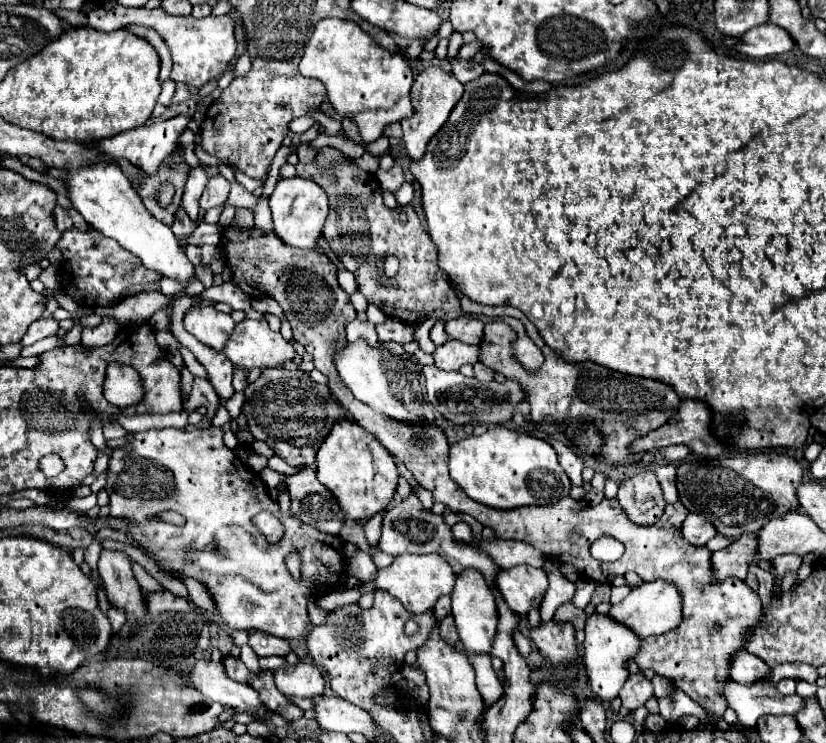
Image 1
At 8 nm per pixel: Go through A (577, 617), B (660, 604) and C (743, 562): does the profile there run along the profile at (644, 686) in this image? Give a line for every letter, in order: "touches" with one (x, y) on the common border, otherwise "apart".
A: apart
B: apart
C: apart

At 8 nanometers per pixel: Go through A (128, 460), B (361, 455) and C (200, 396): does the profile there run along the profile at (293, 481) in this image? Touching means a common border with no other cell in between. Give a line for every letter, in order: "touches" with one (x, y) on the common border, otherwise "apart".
A: touches (315, 527)
B: touches (330, 491)
C: apart

